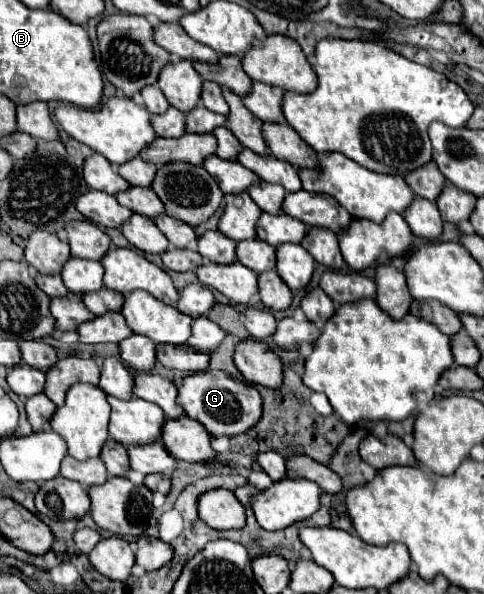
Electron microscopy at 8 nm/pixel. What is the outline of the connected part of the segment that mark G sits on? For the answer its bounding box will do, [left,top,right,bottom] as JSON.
[178,371,262,437]

